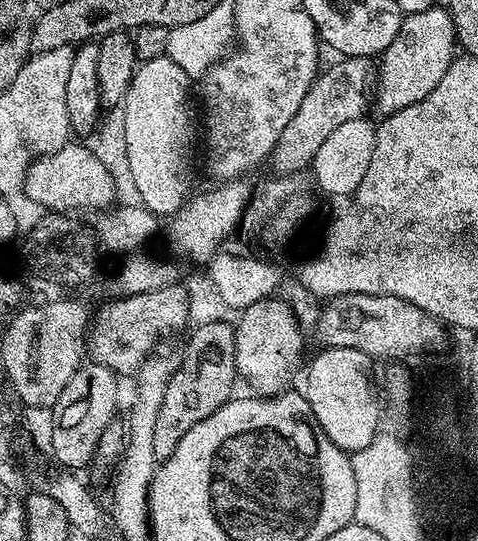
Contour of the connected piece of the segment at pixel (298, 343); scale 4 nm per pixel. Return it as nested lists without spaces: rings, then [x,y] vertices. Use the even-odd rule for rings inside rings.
[[[277,296],[267,297],[259,303],[240,311],[238,322],[235,322],[235,360],[237,373],[249,381],[254,395],[276,396],[290,389],[289,381],[301,362],[301,349],[305,342],[301,339],[303,327],[293,313],[288,301],[280,302]]]

